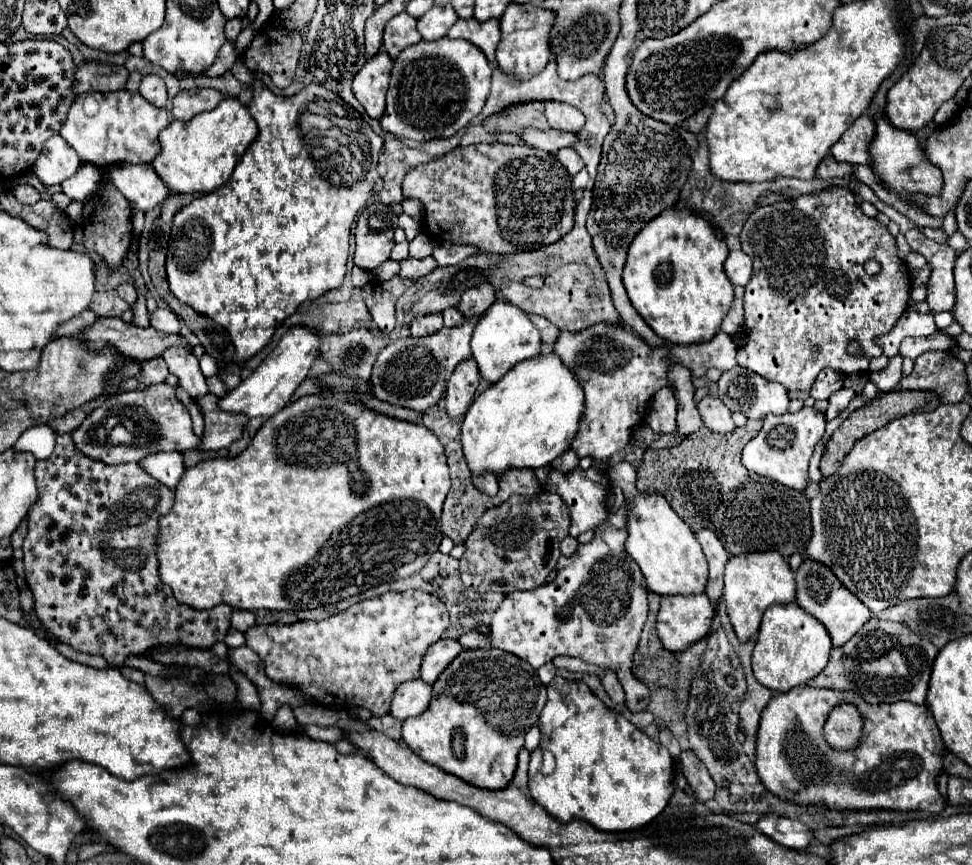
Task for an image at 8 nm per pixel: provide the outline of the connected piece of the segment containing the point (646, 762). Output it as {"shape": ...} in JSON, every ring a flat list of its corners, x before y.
{"shape":[[555,677,547,685,547,703,539,715,539,729,541,745,531,753,529,761,529,791,533,799,559,821,569,823,581,819,599,831,639,829,663,811,675,791,669,751,649,739,621,713,607,709,583,681,563,681]]}

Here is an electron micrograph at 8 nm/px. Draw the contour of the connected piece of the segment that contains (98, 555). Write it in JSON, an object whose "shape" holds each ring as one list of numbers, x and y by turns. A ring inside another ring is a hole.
{"shape":[[65,433,57,437,55,451,47,461,37,461,35,465,35,479,37,479,37,491,39,499,29,511,27,523,29,523,29,533,23,541,23,563,25,563,25,579,29,589,33,591,35,597,35,613,41,621,41,625,55,635,57,641,73,647,75,651,89,653,89,655,101,655,107,659,111,667,123,667,125,659,131,655,145,655,149,649,159,647,159,645,185,645,185,647,195,647,195,649,209,649,211,645,219,643,225,639,229,627,231,627,231,615,233,607,229,605,219,605,213,611,197,611,193,607,187,607,179,603,173,597,173,591,159,579,159,561,157,561,157,537,159,537,159,519,173,509,173,491,169,487,161,485,159,481,153,481,153,477,147,477,145,469,141,469,139,463,125,463,125,465,105,465,103,461,93,461,91,457,85,457,83,453,77,453,73,449,73,433]]}

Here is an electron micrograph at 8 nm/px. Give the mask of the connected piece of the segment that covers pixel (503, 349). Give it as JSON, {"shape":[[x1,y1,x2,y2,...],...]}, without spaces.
{"shape":[[497,301,493,307,487,309,485,315,481,315,481,321,473,331,471,351,473,359,479,365,481,377,493,385,519,361,537,357,541,353,541,337,537,327,527,319,527,315,519,307,507,301]]}

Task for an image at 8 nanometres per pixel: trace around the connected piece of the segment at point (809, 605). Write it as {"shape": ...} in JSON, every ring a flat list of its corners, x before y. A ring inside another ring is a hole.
{"shape":[[805,559,795,573,795,579,797,579,797,605,825,625,833,639,833,647,845,645,873,617,873,613,865,605,861,605,861,601,857,601,857,597,853,597,853,593,849,593,849,589,845,589,841,581,837,581,835,573,827,565]]}

